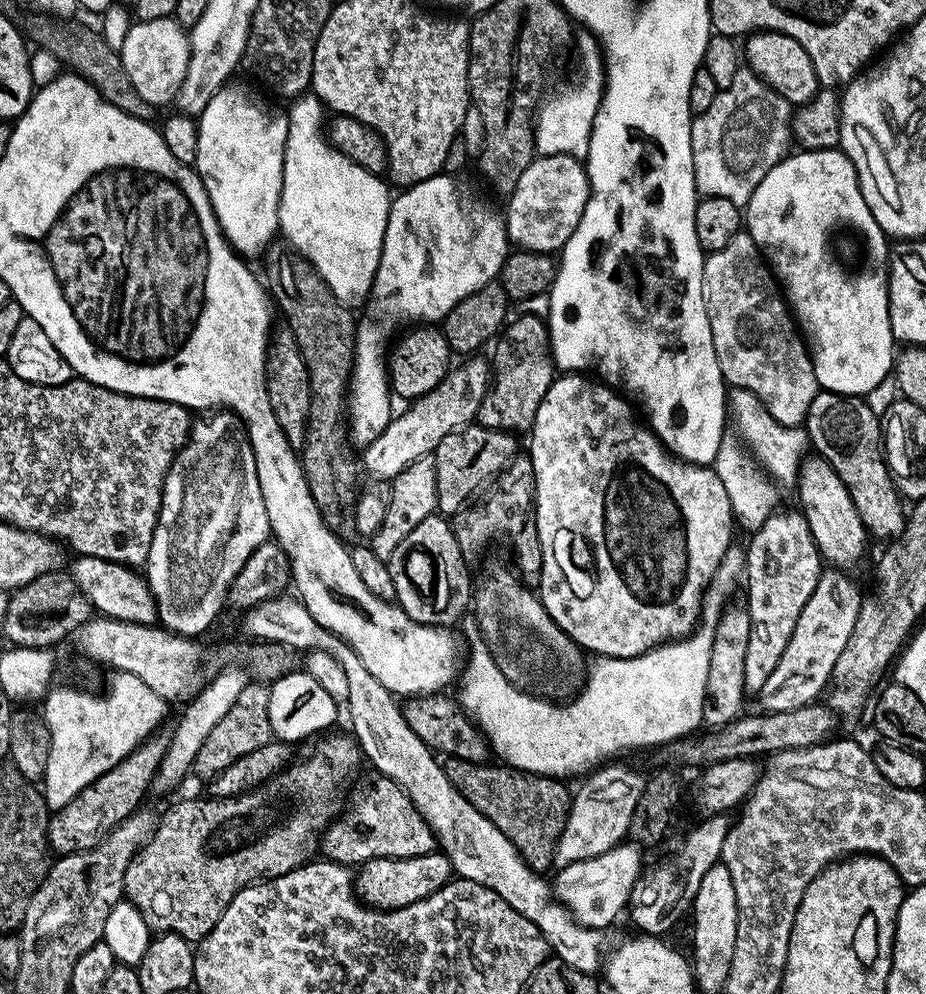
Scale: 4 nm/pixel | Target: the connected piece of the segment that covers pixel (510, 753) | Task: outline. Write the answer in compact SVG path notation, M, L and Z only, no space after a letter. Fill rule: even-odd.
M465 619L463 624L464 636L468 639L468 648L466 644L466 663L462 668L462 679L459 681L459 684L461 684L458 703L460 707L472 717L476 727L484 733L491 751L495 753L495 755L497 752L497 754L504 759L501 761L503 761L503 763L509 768L516 768L520 772L533 772L535 776L554 776L557 778L569 778L568 776L576 776L579 772L588 774L597 766L603 765L605 762L619 757L616 755L618 755L619 752L626 751L627 748L652 748L655 744L671 745L680 737L693 735L693 733L701 727L702 706L704 705L704 695L706 694L706 670L710 670L710 650L712 648L702 648L700 652L692 652L692 644L687 644L683 639L673 640L666 644L659 644L657 648L651 648L650 651L643 652L640 656L626 658L625 660L619 660L613 656L601 656L593 659L594 662L592 664L592 669L588 672L588 681L585 682L584 689L582 689L583 684L579 689L579 692L581 691L580 696L573 695L567 702L553 702L551 699L541 698L539 695L531 692L525 692L523 688L514 687L513 684L511 684L511 682L509 682L509 680L502 674L502 670L498 670L498 666L494 662L494 658L486 646L486 642L482 638L480 629L476 627L475 619Z

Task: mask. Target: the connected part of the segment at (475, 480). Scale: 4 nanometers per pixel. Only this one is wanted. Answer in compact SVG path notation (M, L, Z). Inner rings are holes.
M479 426L463 427L442 438L434 451L438 482L436 512L445 518L455 517L469 503L468 496L474 495L488 479L489 483L508 467L508 463L518 452L516 440L517 437L511 432L499 432Z

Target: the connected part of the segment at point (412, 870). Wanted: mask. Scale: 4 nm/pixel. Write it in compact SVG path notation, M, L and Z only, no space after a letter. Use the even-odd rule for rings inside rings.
M437 850L418 858L378 858L367 860L355 873L354 887L357 897L369 908L388 912L392 908L410 906L446 886L453 879L452 864L443 852ZM360 872L360 873L359 873Z

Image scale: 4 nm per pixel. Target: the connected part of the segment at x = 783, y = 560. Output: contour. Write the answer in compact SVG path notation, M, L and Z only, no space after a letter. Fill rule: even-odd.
M799 510L780 511L773 511L772 517L751 533L752 541L746 544L744 570L746 584L748 580L746 607L750 614L750 643L746 646L744 690L748 694L758 694L762 686L766 686L766 678L770 678L774 666L778 666L778 662L782 659L782 650L786 650L786 642L790 642L790 636L794 634L794 626L798 626L798 614L802 614L802 606L810 602L810 594L814 594L814 586L818 586L822 571L822 557L810 534L810 526L806 522L804 513Z

